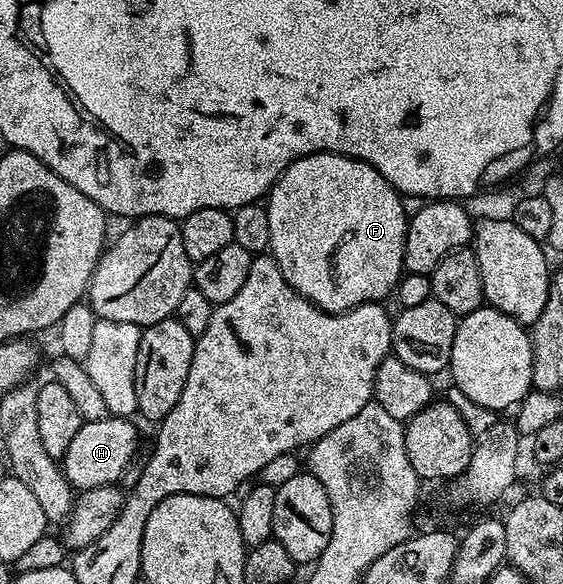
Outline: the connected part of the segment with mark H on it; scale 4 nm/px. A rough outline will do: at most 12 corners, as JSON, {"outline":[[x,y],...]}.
{"outline":[[83,422],[61,459],[72,490],[114,485],[132,464],[135,423]]}

